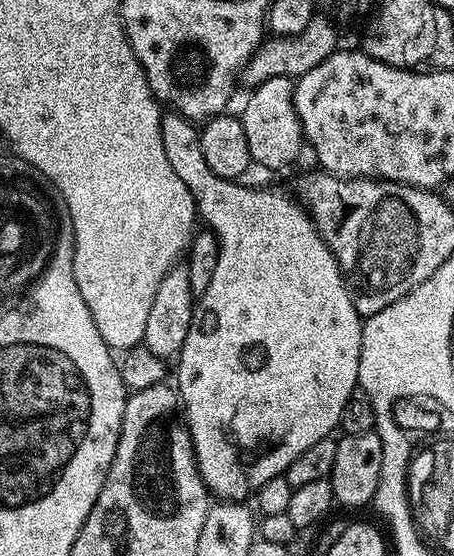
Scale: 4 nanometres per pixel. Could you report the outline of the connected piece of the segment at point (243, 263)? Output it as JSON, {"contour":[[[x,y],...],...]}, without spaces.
{"contour":[[[170,111],[162,114],[161,143],[165,143],[165,156],[173,171],[177,171],[181,183],[189,187],[189,191],[195,200],[195,207],[202,224],[215,232],[219,240],[219,258],[217,268],[213,271],[213,279],[205,291],[198,294],[195,314],[189,323],[189,335],[185,335],[185,343],[181,347],[177,364],[179,364],[179,385],[177,392],[181,402],[181,412],[186,420],[187,429],[191,432],[191,446],[195,449],[195,462],[199,468],[201,479],[207,484],[216,498],[225,501],[246,502],[269,479],[281,477],[286,474],[289,463],[313,447],[321,439],[332,436],[336,432],[341,411],[345,403],[351,397],[351,392],[359,383],[359,360],[361,359],[361,343],[363,342],[363,321],[355,309],[351,298],[351,291],[343,272],[339,270],[339,264],[335,256],[329,251],[327,244],[321,239],[321,235],[315,229],[315,222],[311,220],[311,214],[303,208],[298,200],[293,199],[287,193],[279,189],[246,189],[235,181],[227,181],[224,177],[213,175],[209,171],[209,163],[205,163],[205,155],[201,155],[201,143],[199,142],[199,129],[180,113]]]}

